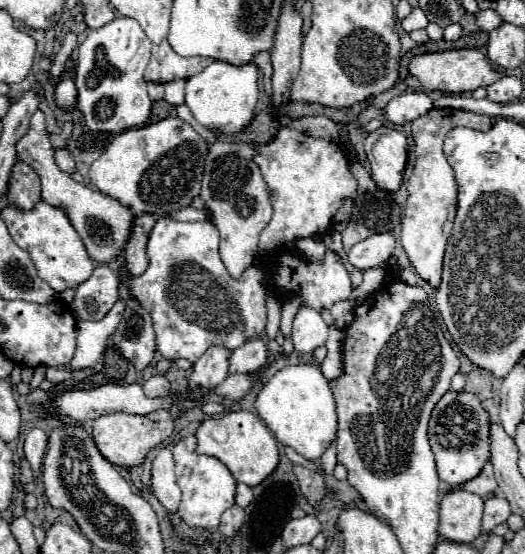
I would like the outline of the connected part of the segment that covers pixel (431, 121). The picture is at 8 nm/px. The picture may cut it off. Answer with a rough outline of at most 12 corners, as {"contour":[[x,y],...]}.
{"contour":[[431,109],[413,121],[415,169],[401,245],[415,271],[441,283],[457,211],[443,139],[491,117]]}

